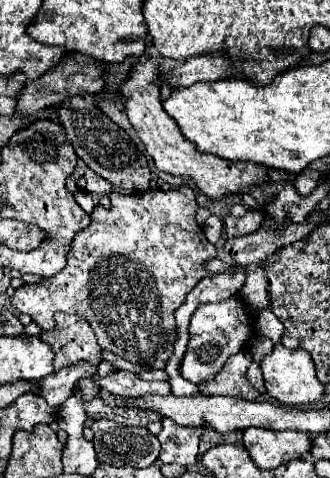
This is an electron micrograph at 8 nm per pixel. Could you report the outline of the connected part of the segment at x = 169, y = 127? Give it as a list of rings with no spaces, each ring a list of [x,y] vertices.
[[[138,62],[130,74],[130,78],[122,84],[120,92],[124,94],[126,100],[126,112],[128,118],[132,122],[132,126],[138,132],[138,138],[144,142],[148,154],[154,158],[154,164],[158,170],[174,174],[174,176],[190,176],[196,186],[210,198],[222,198],[230,192],[236,192],[240,188],[246,186],[258,186],[266,182],[266,174],[268,170],[262,166],[256,166],[254,162],[230,162],[230,160],[222,160],[222,158],[214,158],[212,154],[200,154],[196,150],[196,146],[192,146],[192,142],[188,142],[178,126],[176,120],[172,116],[166,114],[166,110],[160,104],[160,90],[156,90],[156,86],[152,86],[152,82],[156,82],[156,64],[154,62]]]

